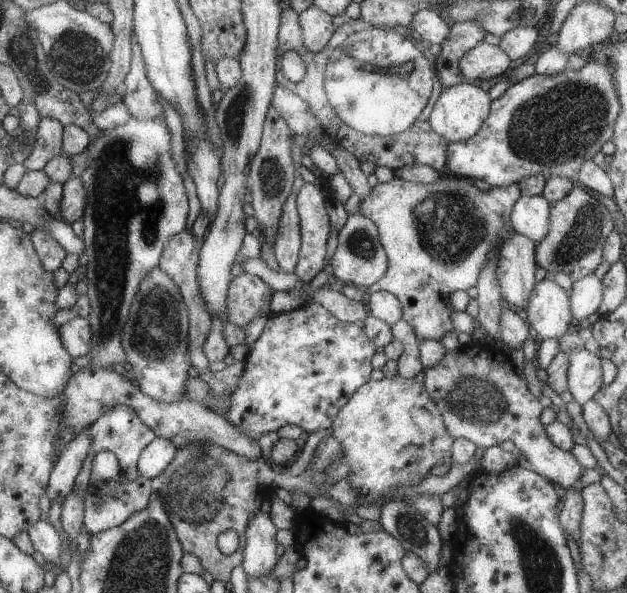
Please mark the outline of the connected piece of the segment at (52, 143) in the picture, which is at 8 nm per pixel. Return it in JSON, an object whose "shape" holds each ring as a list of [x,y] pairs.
{"shape":[[[39,117],[31,152],[22,162],[25,171],[41,171],[49,159],[63,155],[61,150],[62,128],[62,124],[52,118]]]}

